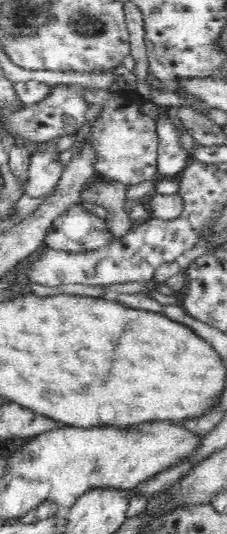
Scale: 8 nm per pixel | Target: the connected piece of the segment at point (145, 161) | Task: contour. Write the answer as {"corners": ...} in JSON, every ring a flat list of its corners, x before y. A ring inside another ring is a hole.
{"corners":[[66,84,66,88,75,96,82,97,86,106,100,106,102,113,92,122,86,144,90,147,90,152,94,153,94,172,98,179,106,182,120,182,127,187,140,184,141,182,150,181,155,178,157,170,158,149,161,146,161,137,157,129,158,121,152,116,142,112,142,106,151,102,146,101,136,90,125,90,121,93,108,91,106,88,86,88,75,84]]}

